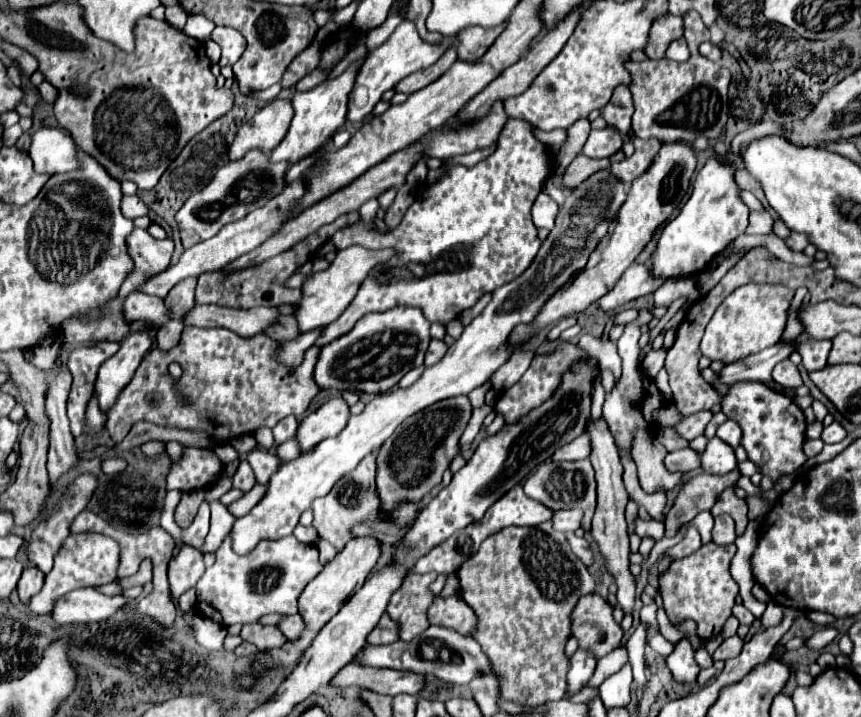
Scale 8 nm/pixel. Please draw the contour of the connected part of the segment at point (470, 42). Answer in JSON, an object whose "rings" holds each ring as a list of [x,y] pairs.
{"rings":[[[506,22],[502,26],[494,26],[490,30],[482,26],[468,26],[458,34],[458,58],[474,62],[484,56],[488,46],[502,34]]]}

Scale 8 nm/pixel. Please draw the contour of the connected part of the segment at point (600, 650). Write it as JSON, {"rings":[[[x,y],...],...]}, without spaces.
{"rings":[[[598,594],[582,596],[572,612],[572,634],[580,646],[602,658],[622,642],[622,628],[612,618],[612,606]]]}

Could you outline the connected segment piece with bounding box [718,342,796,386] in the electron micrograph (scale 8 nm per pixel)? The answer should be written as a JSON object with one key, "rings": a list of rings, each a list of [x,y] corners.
{"rings":[[[778,342],[776,346],[766,348],[766,350],[758,352],[758,354],[740,358],[736,362],[730,362],[718,372],[718,384],[732,386],[732,384],[736,384],[740,380],[758,380],[758,382],[768,384],[768,382],[772,381],[772,368],[780,360],[786,360],[794,350],[796,350],[796,344]]]}

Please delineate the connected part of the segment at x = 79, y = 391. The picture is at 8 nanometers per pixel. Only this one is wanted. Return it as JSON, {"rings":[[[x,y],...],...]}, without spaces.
{"rings":[[[102,341],[98,342],[96,346],[82,346],[82,348],[76,348],[70,352],[68,366],[74,376],[74,384],[72,384],[72,390],[68,396],[68,418],[70,418],[70,432],[74,434],[74,438],[78,438],[82,432],[84,410],[92,396],[96,370],[119,348],[119,342]]]}

